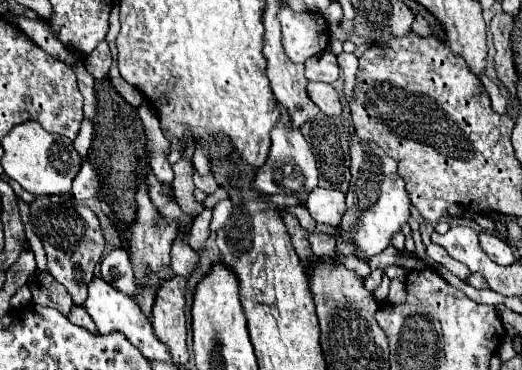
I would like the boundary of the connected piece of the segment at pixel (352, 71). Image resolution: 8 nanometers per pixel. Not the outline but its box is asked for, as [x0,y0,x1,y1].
[338,52,358,100]

